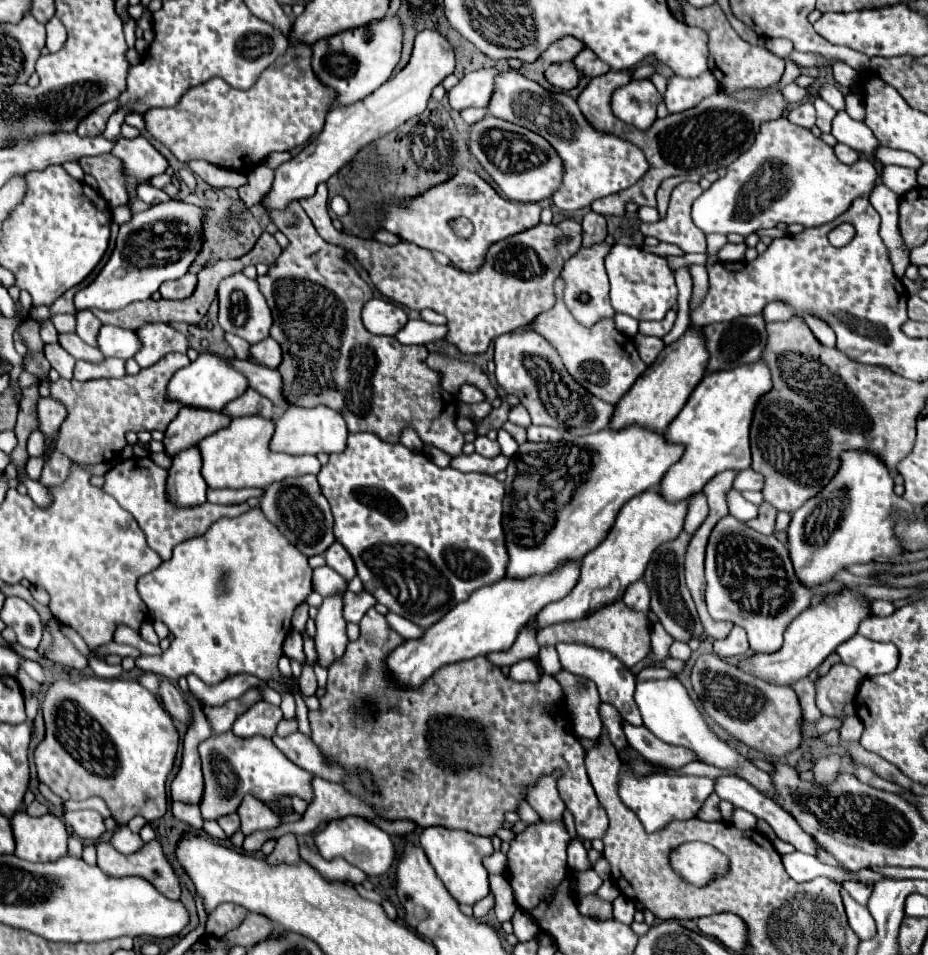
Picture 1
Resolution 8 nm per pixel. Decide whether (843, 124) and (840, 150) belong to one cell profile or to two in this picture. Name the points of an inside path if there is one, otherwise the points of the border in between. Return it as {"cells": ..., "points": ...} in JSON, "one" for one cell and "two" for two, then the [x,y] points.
{"cells":"two","points":[[838,143],[847,144],[847,146],[853,148],[854,151],[860,153],[861,156]]}

